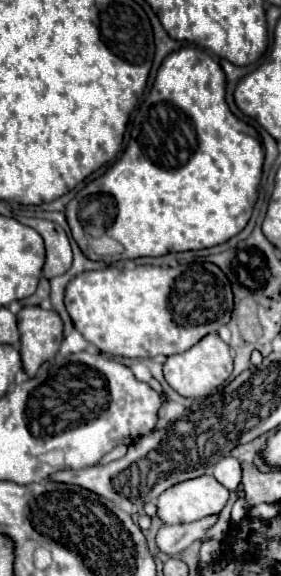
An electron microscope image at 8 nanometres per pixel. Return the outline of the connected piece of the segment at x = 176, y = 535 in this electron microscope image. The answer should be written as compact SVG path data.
M211 515L185 525L163 525L157 533L157 547L167 555L175 555L187 549L193 541L205 539L205 533L217 523L217 519L219 515Z

